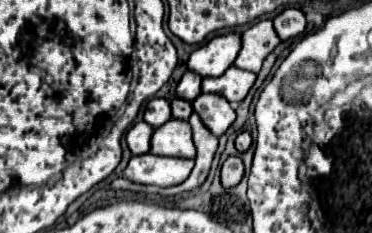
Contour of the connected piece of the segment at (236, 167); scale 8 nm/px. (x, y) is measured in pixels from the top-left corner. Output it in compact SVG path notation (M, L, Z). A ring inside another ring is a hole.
M228 156L222 164L222 186L232 188L236 186L244 176L244 164L240 156Z

